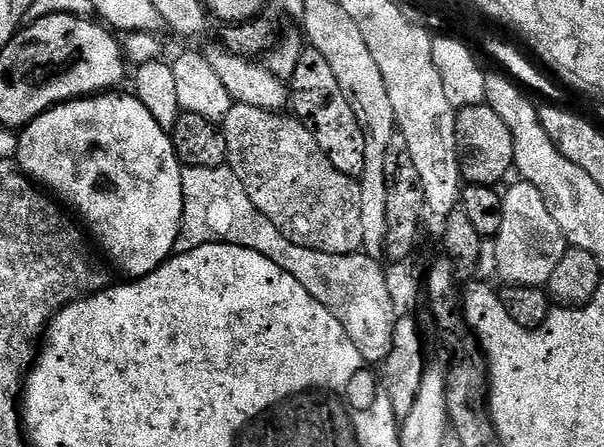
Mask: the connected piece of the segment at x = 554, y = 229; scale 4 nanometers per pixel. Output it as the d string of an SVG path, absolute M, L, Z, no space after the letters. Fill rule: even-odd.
M515 182L503 193L504 205L502 206L502 230L494 238L496 244L496 268L504 279L505 285L547 285L550 274L554 274L554 266L562 262L562 258L569 250L568 239L562 232L562 226L554 222L548 209L546 198L533 184Z

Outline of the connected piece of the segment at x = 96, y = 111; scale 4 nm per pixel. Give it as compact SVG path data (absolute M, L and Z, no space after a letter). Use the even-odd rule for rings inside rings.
M109 90L103 94L93 94L78 100L65 100L63 104L56 104L53 108L45 110L42 115L35 116L30 123L24 125L22 131L19 133L19 144L17 146L15 161L20 165L20 169L23 170L29 180L35 182L37 185L43 186L49 193L57 192L57 194L52 194L59 197L59 199L83 221L87 231L91 233L94 240L94 235L96 235L97 241L95 240L95 243L99 245L102 252L102 247L104 247L105 253L103 252L103 255L107 257L113 265L116 263L117 266L128 275L125 277L139 278L141 276L148 276L154 270L161 268L173 253L176 252L176 243L178 242L178 234L182 226L182 214L184 213L182 165L178 157L176 157L176 151L172 145L172 137L169 129L158 126L158 122L154 122L153 116L150 115L150 110L146 110L146 106L142 106L142 102L134 94L119 96L118 93L119 91Z

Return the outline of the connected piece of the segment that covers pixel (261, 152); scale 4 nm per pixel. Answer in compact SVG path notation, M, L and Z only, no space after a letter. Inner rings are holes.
M233 103L230 108L230 113L222 121L222 127L224 137L227 140L227 167L246 186L246 194L249 195L254 206L258 207L258 210L262 211L262 214L265 214L266 218L278 226L282 234L286 235L286 238L289 238L289 240L300 246L306 246L307 249L318 250L319 253L324 254L342 254L343 256L349 256L363 249L362 194L359 181L353 176L342 173L330 162L330 158L327 158L318 144L318 140L314 138L313 132L305 126L299 117L286 112L264 110L261 107L249 106L245 103Z

